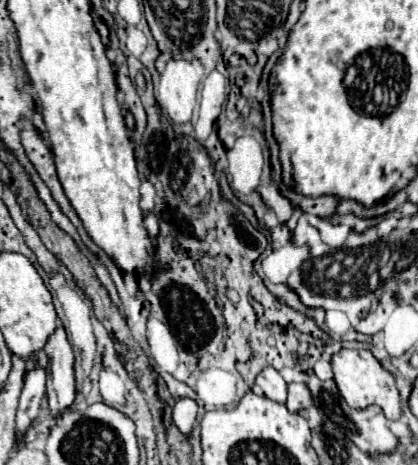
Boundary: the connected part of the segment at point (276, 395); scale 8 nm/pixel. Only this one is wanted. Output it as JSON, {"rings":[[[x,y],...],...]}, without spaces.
{"rings":[[[264,368],[258,374],[256,384],[260,386],[260,390],[264,392],[266,398],[270,398],[274,402],[280,402],[280,404],[286,402],[286,382],[274,368]]]}

